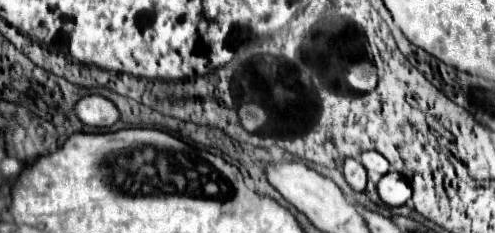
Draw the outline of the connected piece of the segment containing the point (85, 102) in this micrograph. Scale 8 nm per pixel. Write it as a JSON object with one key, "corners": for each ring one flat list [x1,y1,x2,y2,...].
{"corners":[[86,95,74,105,76,117,90,127,110,127,118,121,118,109,100,95]]}

